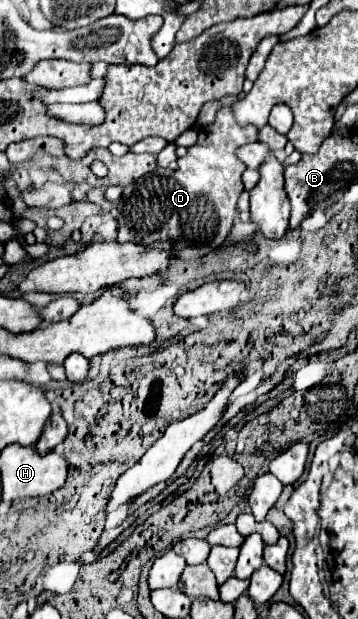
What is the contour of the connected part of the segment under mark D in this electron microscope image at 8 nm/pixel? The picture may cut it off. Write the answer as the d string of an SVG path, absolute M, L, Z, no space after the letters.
M223 107L217 113L215 123L201 129L197 143L179 159L175 171L159 167L123 189L121 201L117 203L117 241L135 245L169 241L171 257L181 261L195 261L217 251L235 223L237 201L243 193L241 175L245 163L235 151L255 139L257 129L251 125L239 127L231 117L231 107Z

